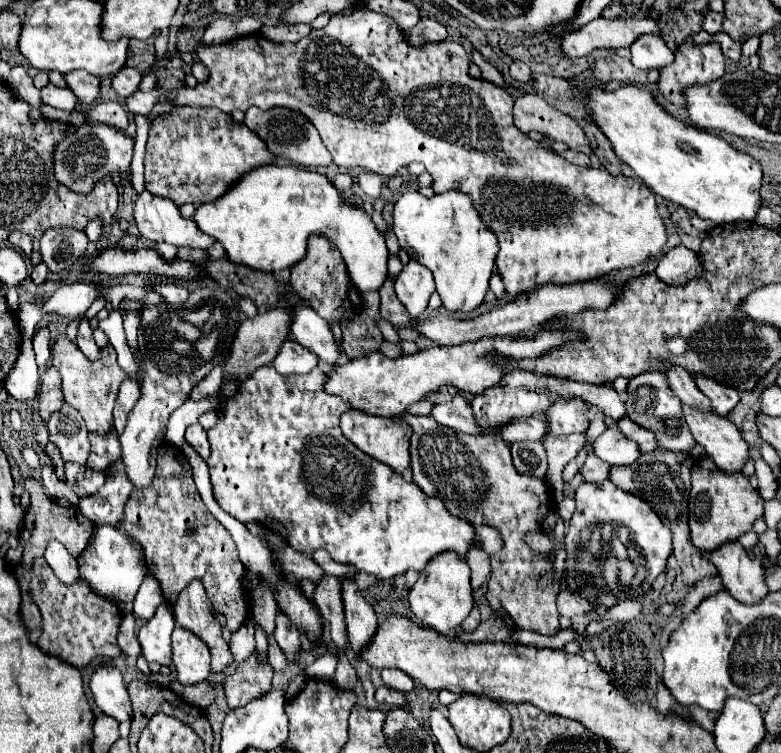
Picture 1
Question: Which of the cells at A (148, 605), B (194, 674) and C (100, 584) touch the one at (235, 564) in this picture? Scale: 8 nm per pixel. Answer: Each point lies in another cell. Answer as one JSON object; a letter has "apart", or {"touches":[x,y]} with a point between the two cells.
{"A":{"touches":[159,584]},"B":"apart","C":{"touches":[140,547]}}

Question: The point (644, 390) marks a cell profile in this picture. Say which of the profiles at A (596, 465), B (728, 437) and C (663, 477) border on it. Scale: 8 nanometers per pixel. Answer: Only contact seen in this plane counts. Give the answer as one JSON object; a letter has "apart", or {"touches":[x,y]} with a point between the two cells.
{"A":"apart","B":{"touches":[687,425]},"C":{"touches":[673,451]}}

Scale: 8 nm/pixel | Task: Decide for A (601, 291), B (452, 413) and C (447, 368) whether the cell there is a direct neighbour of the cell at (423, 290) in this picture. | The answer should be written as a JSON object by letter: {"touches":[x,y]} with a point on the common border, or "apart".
{"A":{"touches":[403,305]},"B":"apart","C":"apart"}

